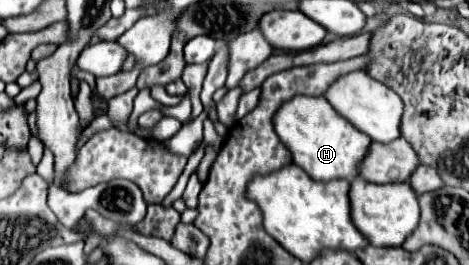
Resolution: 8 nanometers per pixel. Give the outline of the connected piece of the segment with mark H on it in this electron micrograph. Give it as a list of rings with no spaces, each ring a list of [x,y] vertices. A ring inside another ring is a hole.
[[[299,96],[299,98],[291,98],[291,102],[285,102],[285,106],[281,106],[275,112],[275,132],[279,134],[279,140],[283,142],[283,146],[287,146],[287,150],[291,150],[293,164],[303,168],[313,180],[323,180],[323,182],[335,180],[335,178],[351,180],[353,176],[357,176],[357,166],[365,158],[369,144],[371,144],[371,138],[367,138],[367,134],[355,130],[351,126],[351,122],[347,122],[341,114],[335,114],[335,108],[325,98]]]

